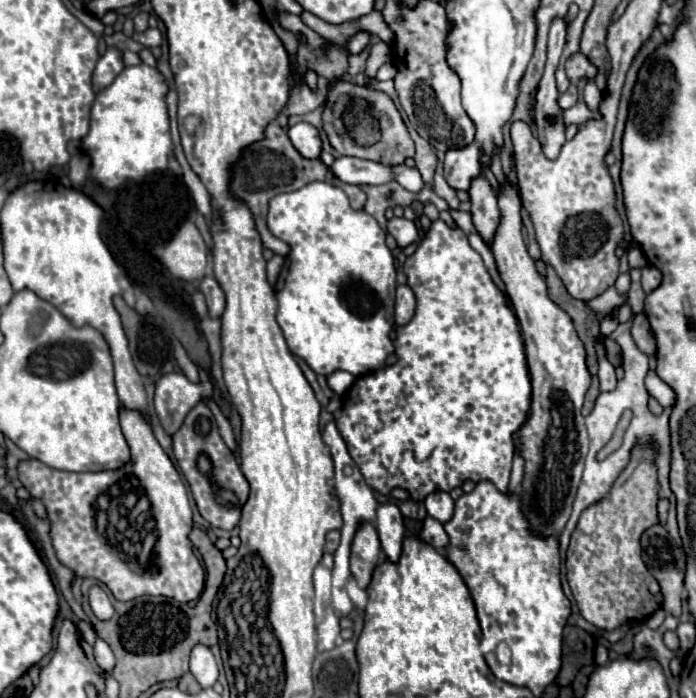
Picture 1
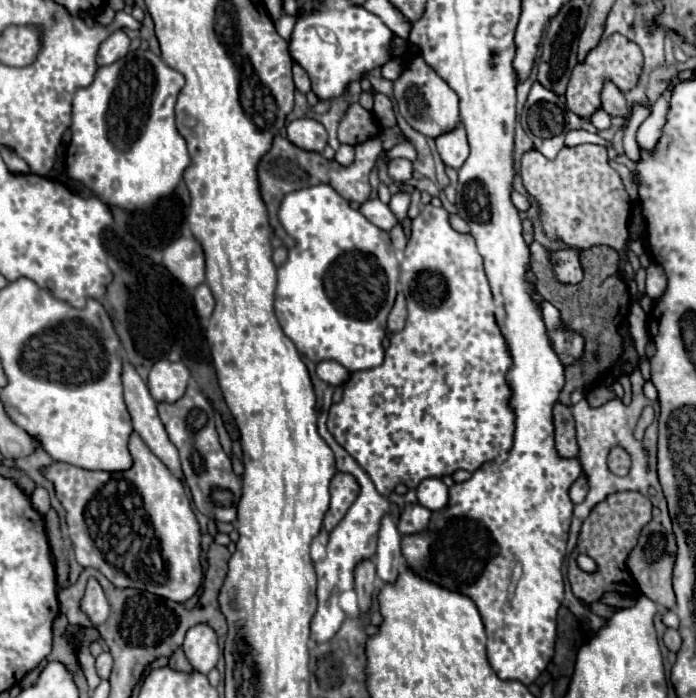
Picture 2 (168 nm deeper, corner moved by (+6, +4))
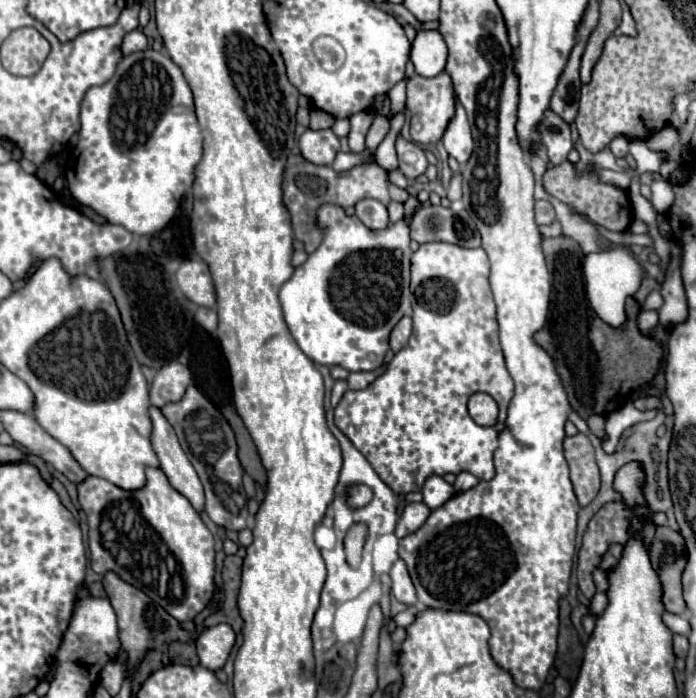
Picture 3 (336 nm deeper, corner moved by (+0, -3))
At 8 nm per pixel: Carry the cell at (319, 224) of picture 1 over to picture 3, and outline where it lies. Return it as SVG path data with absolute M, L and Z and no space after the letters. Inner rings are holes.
M324 203L320 205L320 209L316 209L316 225L324 231L324 239L320 243L320 247L308 255L306 263L300 265L292 277L282 285L280 289L280 303L282 303L282 311L284 311L284 321L292 333L292 337L296 339L298 347L318 365L340 365L348 371L376 371L382 363L384 363L384 357L386 357L386 351L390 349L388 345L388 337L390 337L390 331L394 329L394 325L406 315L410 313L410 229L404 225L404 221L398 221L382 231L374 231L374 229L368 229L356 215L346 215L346 211L340 207L340 205L332 205L332 203Z

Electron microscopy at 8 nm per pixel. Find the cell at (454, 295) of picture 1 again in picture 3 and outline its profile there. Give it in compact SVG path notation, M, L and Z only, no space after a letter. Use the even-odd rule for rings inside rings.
M430 241L410 259L410 293L412 293L412 321L414 331L404 349L390 361L388 369L366 389L346 391L336 407L334 423L352 441L352 445L366 457L378 477L396 493L406 495L420 491L430 475L446 475L468 471L478 479L494 477L492 455L498 445L498 435L504 429L506 409L514 393L514 381L504 365L504 355L498 343L496 305L488 285L490 263L482 247L466 249L448 245L446 241ZM476 391L488 393L500 407L498 423L480 427L468 415L468 397Z

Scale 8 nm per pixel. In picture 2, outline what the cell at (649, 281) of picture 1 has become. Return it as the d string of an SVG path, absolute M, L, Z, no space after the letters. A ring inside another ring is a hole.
M650 264L646 270L646 294L650 300L662 298L666 290L666 274L660 264Z

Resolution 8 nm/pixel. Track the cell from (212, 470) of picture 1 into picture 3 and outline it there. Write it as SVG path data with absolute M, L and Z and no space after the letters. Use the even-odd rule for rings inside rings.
M188 387L182 401L164 405L162 413L174 427L186 457L190 459L192 467L196 469L204 485L204 493L206 493L204 511L208 513L208 517L224 529L234 529L234 531L244 529L248 521L248 505L242 487L242 465L236 457L236 439L228 421L196 387Z

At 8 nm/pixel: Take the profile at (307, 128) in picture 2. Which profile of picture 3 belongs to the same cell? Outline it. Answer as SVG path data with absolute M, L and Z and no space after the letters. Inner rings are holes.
M306 129L300 139L298 139L298 147L304 159L308 159L314 165L332 165L338 149L340 149L340 141L334 135L332 129Z

